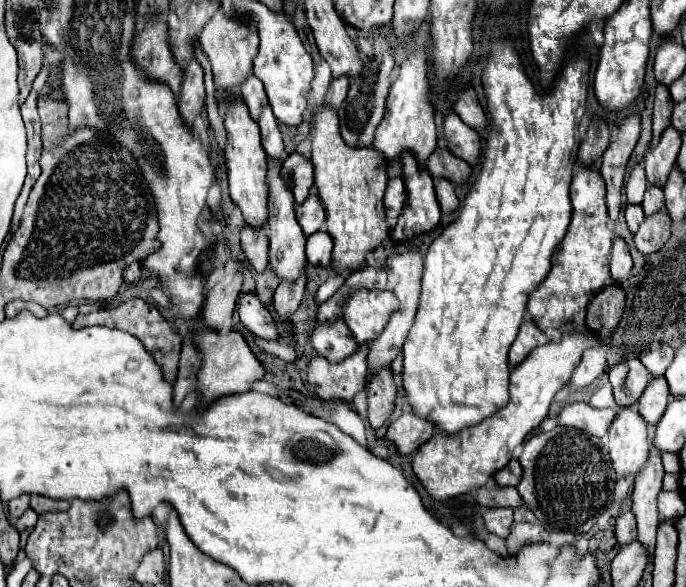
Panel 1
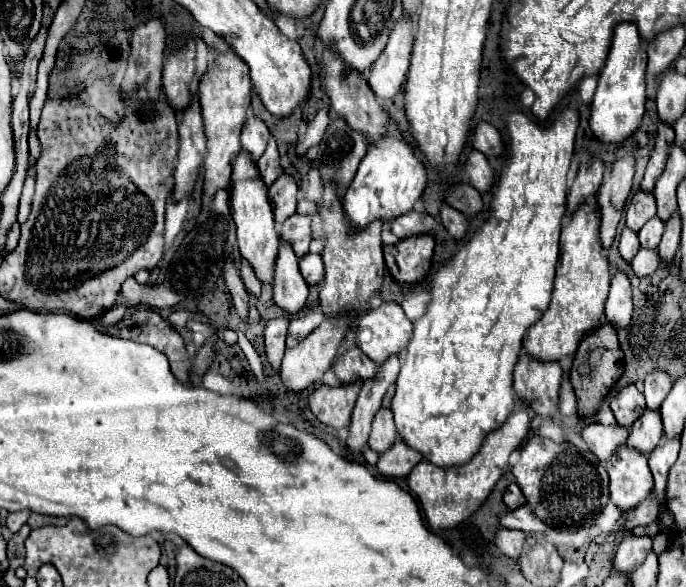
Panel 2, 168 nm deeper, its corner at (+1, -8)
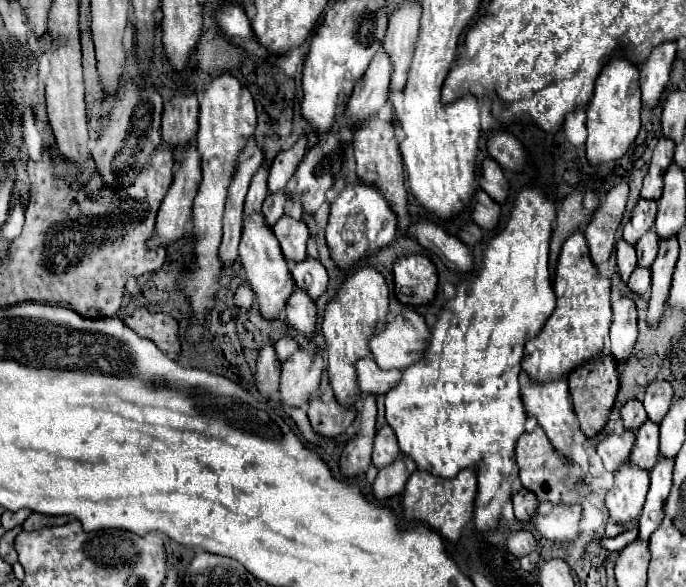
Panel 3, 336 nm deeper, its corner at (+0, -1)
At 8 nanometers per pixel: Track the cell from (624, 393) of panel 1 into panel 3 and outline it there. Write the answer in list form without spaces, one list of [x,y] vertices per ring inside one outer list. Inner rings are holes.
[[[629,399],[621,407],[621,419],[623,419],[625,429],[637,429],[647,419],[647,413],[643,409],[643,403],[639,399]]]

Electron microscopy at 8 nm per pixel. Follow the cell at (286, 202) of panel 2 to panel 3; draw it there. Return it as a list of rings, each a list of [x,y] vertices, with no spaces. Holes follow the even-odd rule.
[[[279,191],[279,193],[269,193],[265,197],[265,203],[263,203],[263,215],[267,219],[269,225],[277,223],[281,217],[283,217],[283,207],[287,203],[287,193],[285,191]]]

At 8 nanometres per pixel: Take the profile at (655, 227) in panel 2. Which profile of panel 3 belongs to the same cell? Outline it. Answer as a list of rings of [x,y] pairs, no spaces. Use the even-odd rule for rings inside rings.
[[[649,229],[635,245],[637,249],[637,263],[643,267],[651,267],[655,255],[657,255],[657,247],[659,247],[659,237],[653,229]]]

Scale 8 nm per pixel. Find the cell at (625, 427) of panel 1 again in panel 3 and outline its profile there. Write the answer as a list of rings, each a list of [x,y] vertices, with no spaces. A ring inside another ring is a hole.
[[[629,459],[615,471],[615,483],[607,493],[605,505],[617,523],[635,521],[641,515],[645,495],[649,491],[649,471],[635,467]]]

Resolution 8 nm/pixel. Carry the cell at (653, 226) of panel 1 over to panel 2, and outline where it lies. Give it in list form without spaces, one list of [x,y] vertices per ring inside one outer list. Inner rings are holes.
[[[640,250],[632,260],[632,270],[634,270],[636,278],[650,276],[658,266],[660,266],[660,262],[658,262],[656,250]]]

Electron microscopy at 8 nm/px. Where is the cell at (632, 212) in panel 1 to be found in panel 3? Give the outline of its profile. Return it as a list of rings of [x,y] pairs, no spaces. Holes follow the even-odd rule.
[[[625,239],[617,241],[617,269],[619,269],[619,275],[623,281],[629,279],[635,265],[637,265],[635,247],[631,243],[627,243]]]

